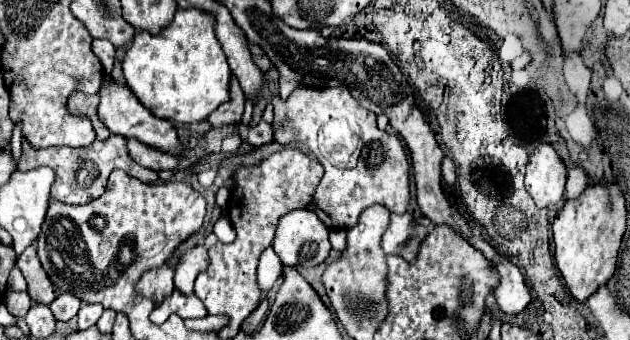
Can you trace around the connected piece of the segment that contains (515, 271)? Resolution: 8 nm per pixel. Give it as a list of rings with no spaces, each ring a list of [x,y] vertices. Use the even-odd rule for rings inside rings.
[[[459,231],[459,235],[463,239],[467,239],[475,249],[479,249],[491,261],[491,265],[499,271],[499,285],[493,289],[493,295],[495,295],[497,305],[501,307],[501,311],[511,313],[511,315],[525,311],[529,301],[531,301],[531,295],[529,295],[529,289],[525,287],[525,281],[523,281],[523,275],[521,275],[519,267],[513,265],[503,255],[499,255],[487,241],[469,239],[461,231]]]

